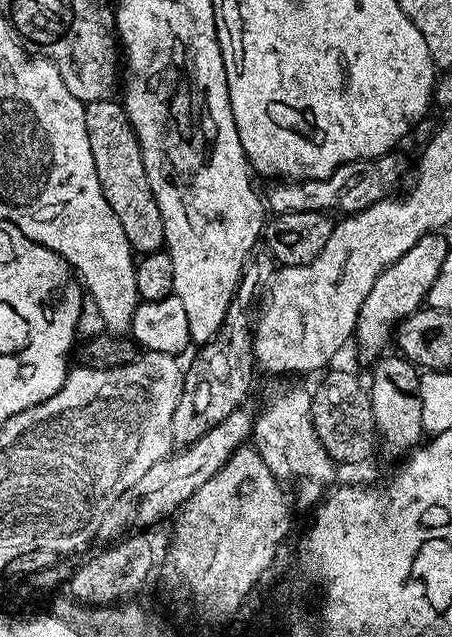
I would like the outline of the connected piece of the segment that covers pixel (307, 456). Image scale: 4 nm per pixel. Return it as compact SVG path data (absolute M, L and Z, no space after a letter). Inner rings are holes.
M299 386L281 391L254 419L253 446L265 460L269 472L273 472L280 483L295 482L300 500L314 507L328 493L337 466L325 452L313 428L311 395L310 389L302 390Z

